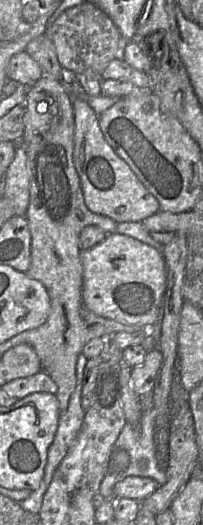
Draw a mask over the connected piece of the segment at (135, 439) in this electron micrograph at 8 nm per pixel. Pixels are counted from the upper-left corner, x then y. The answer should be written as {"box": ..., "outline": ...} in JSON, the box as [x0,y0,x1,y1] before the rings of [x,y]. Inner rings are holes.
{"box":[114,406,167,485],"outline":[[[154,406],[144,410],[141,420],[133,425],[126,423],[119,437],[117,438],[114,449],[125,450],[130,457],[130,465],[123,472],[116,473],[123,481],[128,476],[148,477],[157,481],[160,485],[167,482],[166,467],[159,464],[157,448],[154,442]],[[139,461],[146,461],[146,468],[141,471]]]}

